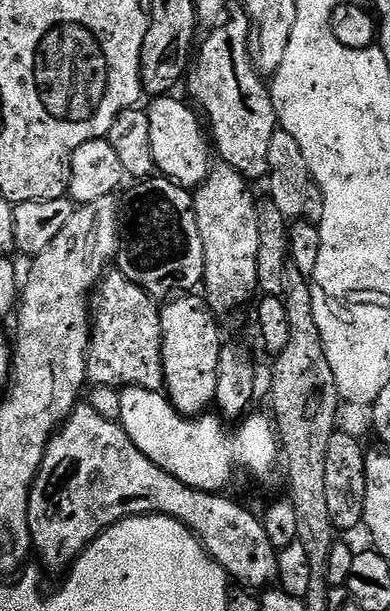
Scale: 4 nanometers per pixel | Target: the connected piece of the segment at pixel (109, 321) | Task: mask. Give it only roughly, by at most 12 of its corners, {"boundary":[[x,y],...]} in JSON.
{"boundary":[[118,270],[93,296],[87,379],[163,388],[161,308]]}

